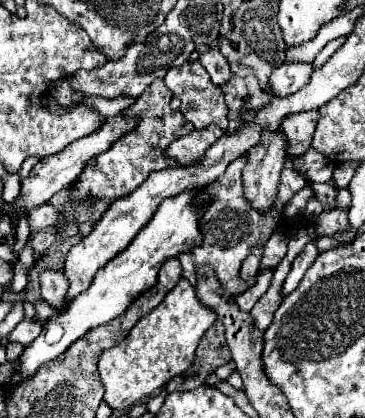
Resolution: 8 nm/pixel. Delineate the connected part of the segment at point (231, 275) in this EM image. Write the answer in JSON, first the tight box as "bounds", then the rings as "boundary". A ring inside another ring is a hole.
{"bounds":[177,155,305,295],"boundary":[[[243,155],[239,161],[233,161],[227,171],[223,173],[223,177],[219,177],[219,181],[215,181],[211,187],[205,187],[203,197],[209,199],[211,197],[211,207],[207,207],[203,211],[201,217],[201,233],[203,233],[203,247],[195,247],[187,253],[181,253],[177,259],[181,261],[183,267],[183,277],[187,281],[191,281],[191,285],[195,285],[195,265],[211,265],[221,281],[221,285],[225,287],[227,295],[239,295],[243,293],[243,281],[239,281],[239,267],[243,263],[243,257],[255,247],[255,245],[263,245],[273,231],[277,229],[277,225],[283,223],[283,205],[305,187],[305,177],[299,175],[299,171],[285,167],[281,173],[281,185],[279,185],[279,193],[277,193],[277,203],[275,209],[271,209],[271,213],[257,213],[255,209],[251,209],[251,205],[247,205],[245,197],[243,197],[243,181],[241,181],[241,171],[243,165],[247,163],[247,155]]]}

